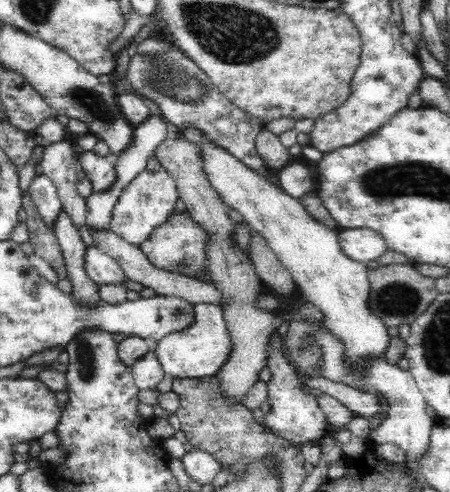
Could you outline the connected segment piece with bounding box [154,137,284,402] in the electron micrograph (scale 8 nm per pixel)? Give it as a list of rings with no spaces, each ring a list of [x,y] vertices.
[[[170,139],[160,142],[154,152],[162,169],[174,178],[177,184],[178,197],[186,205],[189,215],[198,222],[209,234],[206,250],[206,274],[214,280],[214,286],[223,297],[223,317],[230,334],[231,350],[227,361],[221,366],[216,379],[221,386],[221,392],[231,400],[241,402],[250,387],[258,381],[258,373],[267,366],[266,349],[269,337],[283,323],[280,314],[266,313],[254,306],[260,296],[262,279],[256,274],[253,263],[234,246],[232,239],[233,221],[229,217],[228,208],[222,203],[221,196],[213,190],[206,172],[202,170],[201,151],[198,146],[180,139]]]

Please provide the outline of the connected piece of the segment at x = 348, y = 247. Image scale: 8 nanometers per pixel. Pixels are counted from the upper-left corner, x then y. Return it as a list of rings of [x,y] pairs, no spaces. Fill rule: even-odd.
[[[343,229],[338,240],[348,258],[363,264],[380,258],[388,249],[384,237],[372,229]]]

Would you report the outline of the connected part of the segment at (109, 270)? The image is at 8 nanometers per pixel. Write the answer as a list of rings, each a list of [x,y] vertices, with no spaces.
[[[94,244],[86,245],[84,270],[90,280],[97,285],[116,284],[116,282],[125,281],[124,271],[120,265]]]

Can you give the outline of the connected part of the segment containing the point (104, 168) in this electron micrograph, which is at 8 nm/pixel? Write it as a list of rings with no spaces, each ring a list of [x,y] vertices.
[[[93,150],[78,152],[78,164],[92,181],[94,191],[106,191],[114,182],[114,157],[96,154]]]

